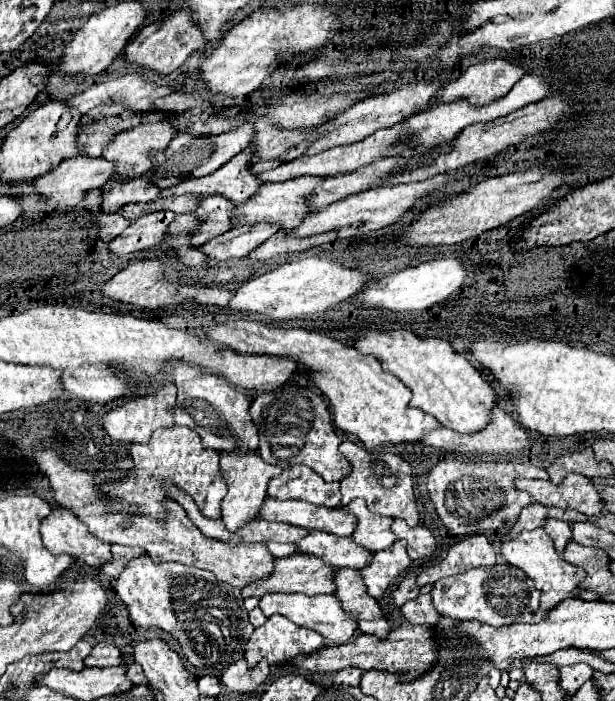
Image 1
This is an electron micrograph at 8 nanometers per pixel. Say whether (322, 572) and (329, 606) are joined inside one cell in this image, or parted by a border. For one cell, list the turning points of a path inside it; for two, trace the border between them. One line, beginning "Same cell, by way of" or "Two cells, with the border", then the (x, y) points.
Two cells, with the border (260, 599), (265, 594), (270, 593), (301, 593), (306, 594), (307, 596), (318, 596), (321, 594), (333, 593)

